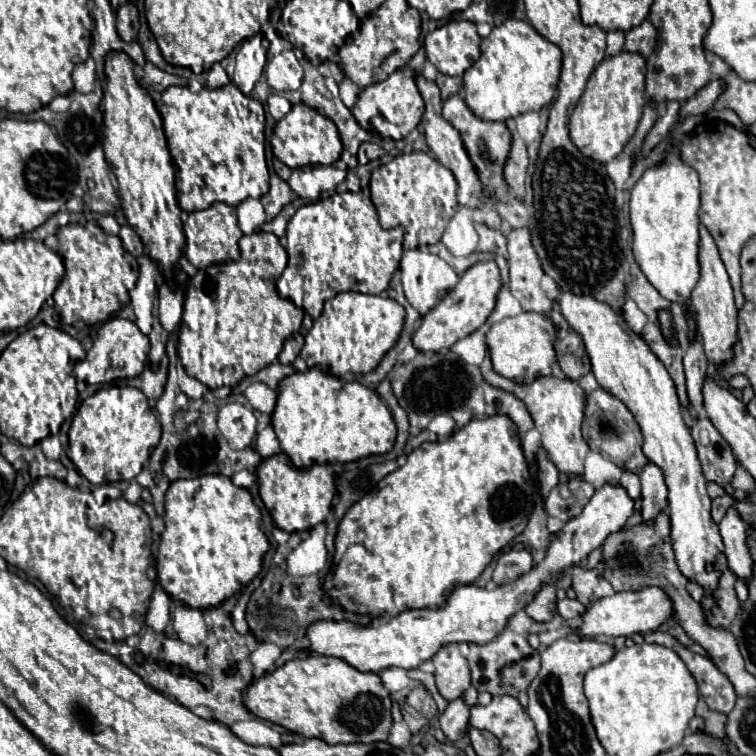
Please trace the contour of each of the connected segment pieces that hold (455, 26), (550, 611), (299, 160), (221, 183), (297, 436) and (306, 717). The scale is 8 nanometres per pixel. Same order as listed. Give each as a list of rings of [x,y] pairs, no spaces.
[[[448,21],[424,37],[424,49],[440,73],[462,77],[480,57],[480,35],[472,21]]]
[[[554,583],[542,585],[534,599],[524,607],[524,611],[534,621],[550,621],[552,615],[556,613],[556,585]]]
[[[296,103],[292,105],[290,113],[282,117],[276,127],[274,127],[274,137],[272,137],[272,151],[282,163],[286,163],[290,169],[304,167],[304,165],[332,165],[338,161],[342,153],[342,141],[338,137],[336,125],[320,115],[316,109]]]
[[[228,83],[220,89],[192,93],[188,87],[168,87],[156,109],[162,117],[168,149],[176,165],[178,205],[192,213],[216,201],[238,205],[248,197],[268,193],[268,167],[264,159],[264,107]]]
[[[312,367],[304,373],[296,371],[280,381],[278,401],[272,413],[272,429],[282,451],[296,467],[312,463],[348,463],[368,455],[388,453],[396,441],[396,425],[390,409],[380,401],[378,393],[362,383],[348,383],[336,375]]]
[[[308,655],[306,659],[288,661],[286,665],[278,667],[274,673],[260,677],[256,683],[252,683],[246,689],[244,705],[248,711],[252,711],[256,717],[278,723],[294,733],[300,733],[304,737],[316,737],[330,745],[336,743],[374,743],[374,741],[386,741],[390,727],[392,727],[392,701],[390,693],[382,685],[380,677],[376,673],[360,673],[346,661],[338,657],[322,657],[322,655]]]

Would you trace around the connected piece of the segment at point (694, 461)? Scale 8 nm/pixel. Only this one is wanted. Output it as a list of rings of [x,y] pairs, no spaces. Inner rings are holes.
[[[560,293],[558,305],[564,319],[582,337],[598,385],[616,395],[632,411],[644,439],[642,453],[650,463],[664,471],[664,481],[668,487],[670,539],[678,569],[690,581],[698,583],[706,597],[714,597],[720,571],[708,571],[708,565],[714,565],[716,557],[724,553],[724,543],[718,523],[714,523],[710,517],[712,501],[706,493],[706,479],[702,475],[696,445],[686,429],[676,387],[668,371],[664,371],[664,365],[648,349],[644,339],[638,337],[610,305],[600,303],[594,297],[578,297],[574,293]]]

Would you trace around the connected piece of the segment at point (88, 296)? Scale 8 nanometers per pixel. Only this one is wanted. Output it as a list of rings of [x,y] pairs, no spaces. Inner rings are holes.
[[[94,223],[64,225],[58,229],[57,239],[57,253],[66,267],[66,275],[58,285],[58,289],[54,291],[54,303],[56,303],[54,307],[60,313],[61,322],[71,325],[78,319],[82,319],[84,323],[94,325],[94,323],[108,321],[130,300],[129,290],[124,283],[137,281],[139,276],[137,259],[130,253],[126,253],[118,236],[106,235]],[[110,271],[112,275],[108,277]]]

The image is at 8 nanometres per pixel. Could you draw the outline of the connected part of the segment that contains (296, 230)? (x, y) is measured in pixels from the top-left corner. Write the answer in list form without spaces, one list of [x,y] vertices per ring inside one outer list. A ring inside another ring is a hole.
[[[368,191],[336,193],[302,205],[288,221],[288,263],[278,279],[278,293],[292,299],[304,315],[320,317],[324,301],[340,291],[380,295],[402,257],[404,229],[382,229]],[[296,265],[296,267],[294,267]],[[298,269],[298,271],[296,271]],[[304,277],[304,279],[302,279]]]

